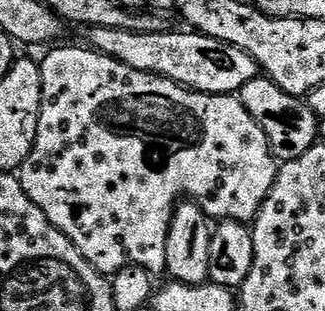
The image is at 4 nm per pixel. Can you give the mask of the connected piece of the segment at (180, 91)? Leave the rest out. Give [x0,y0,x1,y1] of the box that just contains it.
[20,45,280,276]

